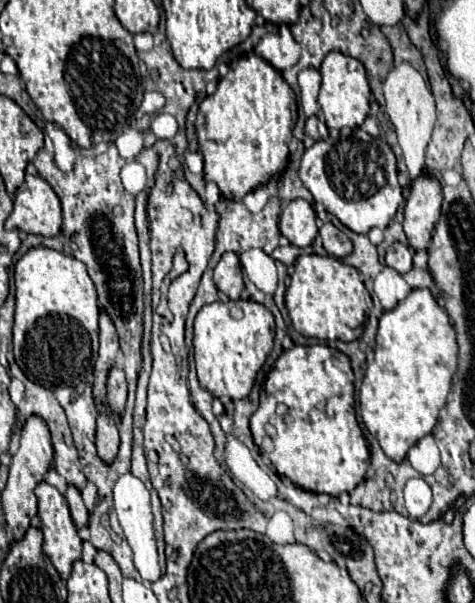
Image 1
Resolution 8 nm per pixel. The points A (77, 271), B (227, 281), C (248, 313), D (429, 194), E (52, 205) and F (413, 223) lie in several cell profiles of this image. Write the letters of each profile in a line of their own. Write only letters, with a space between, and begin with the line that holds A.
A
B
C
D F
E

